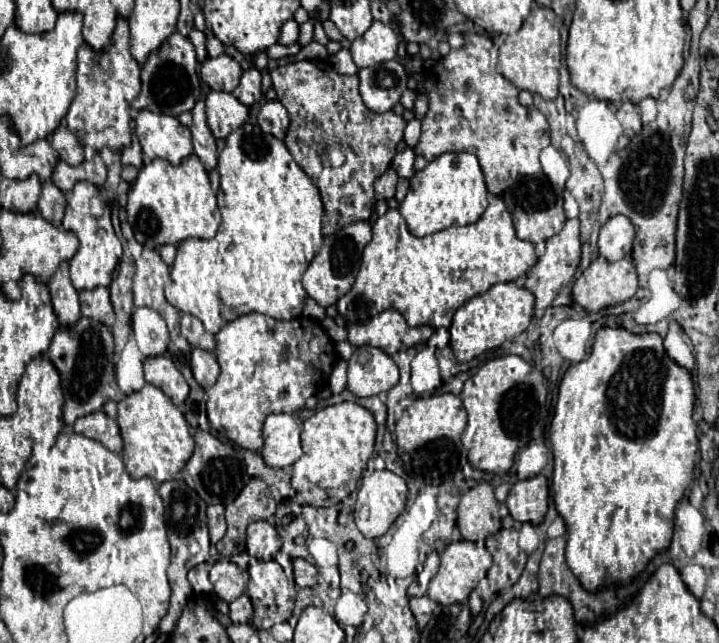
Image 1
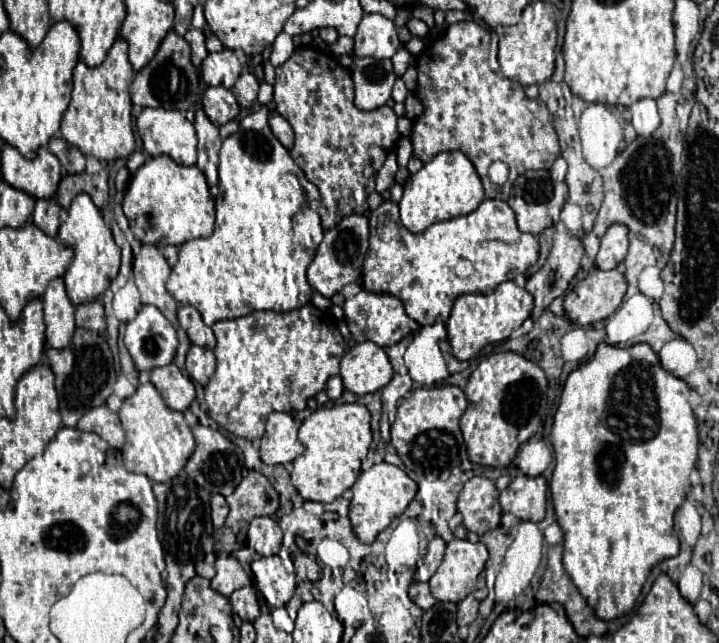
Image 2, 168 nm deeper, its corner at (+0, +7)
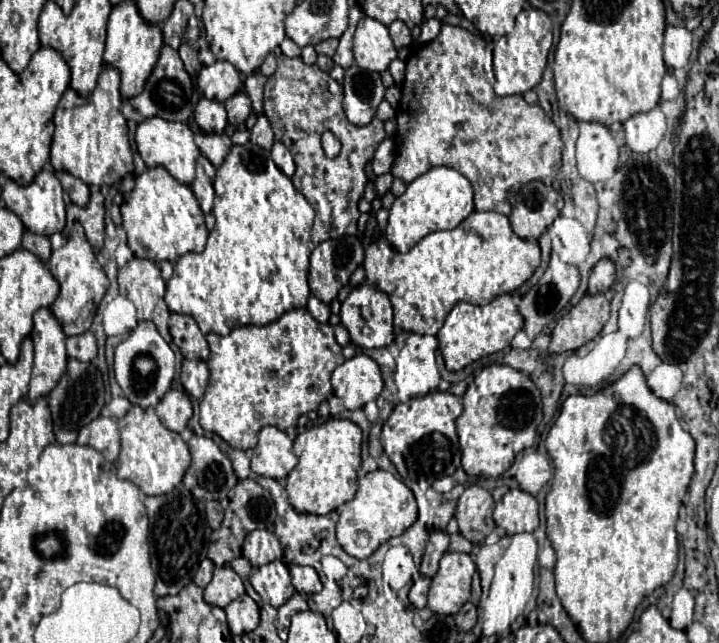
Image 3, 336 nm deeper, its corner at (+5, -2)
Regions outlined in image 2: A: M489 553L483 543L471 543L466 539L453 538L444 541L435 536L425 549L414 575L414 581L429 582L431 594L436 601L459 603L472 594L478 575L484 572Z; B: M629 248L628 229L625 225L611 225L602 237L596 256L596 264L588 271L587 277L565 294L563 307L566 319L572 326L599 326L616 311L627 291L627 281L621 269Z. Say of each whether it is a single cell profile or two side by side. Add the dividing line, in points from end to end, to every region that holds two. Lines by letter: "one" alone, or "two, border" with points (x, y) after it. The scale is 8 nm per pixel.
A: two, border (447, 542), (444, 555), (428, 581)
B: two, border (595, 265), (603, 270), (620, 267)

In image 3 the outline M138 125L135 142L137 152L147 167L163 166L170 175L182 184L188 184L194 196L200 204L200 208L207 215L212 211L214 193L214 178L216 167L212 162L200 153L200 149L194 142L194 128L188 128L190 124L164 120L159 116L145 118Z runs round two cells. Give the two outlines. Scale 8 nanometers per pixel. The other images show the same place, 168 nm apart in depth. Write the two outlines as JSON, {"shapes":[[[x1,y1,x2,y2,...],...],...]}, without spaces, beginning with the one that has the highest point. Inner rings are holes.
{"shapes":[[[159,116,145,118,137,125,135,142,137,152,142,156,145,165,163,166,178,182,190,186,195,177,196,159,200,153,200,149,194,142,194,128,190,130,188,123,168,121]],[[199,153,199,157,196,159,195,177,190,189,194,192,205,215,209,214,213,207,215,172,216,167,212,165,212,162]]]}

